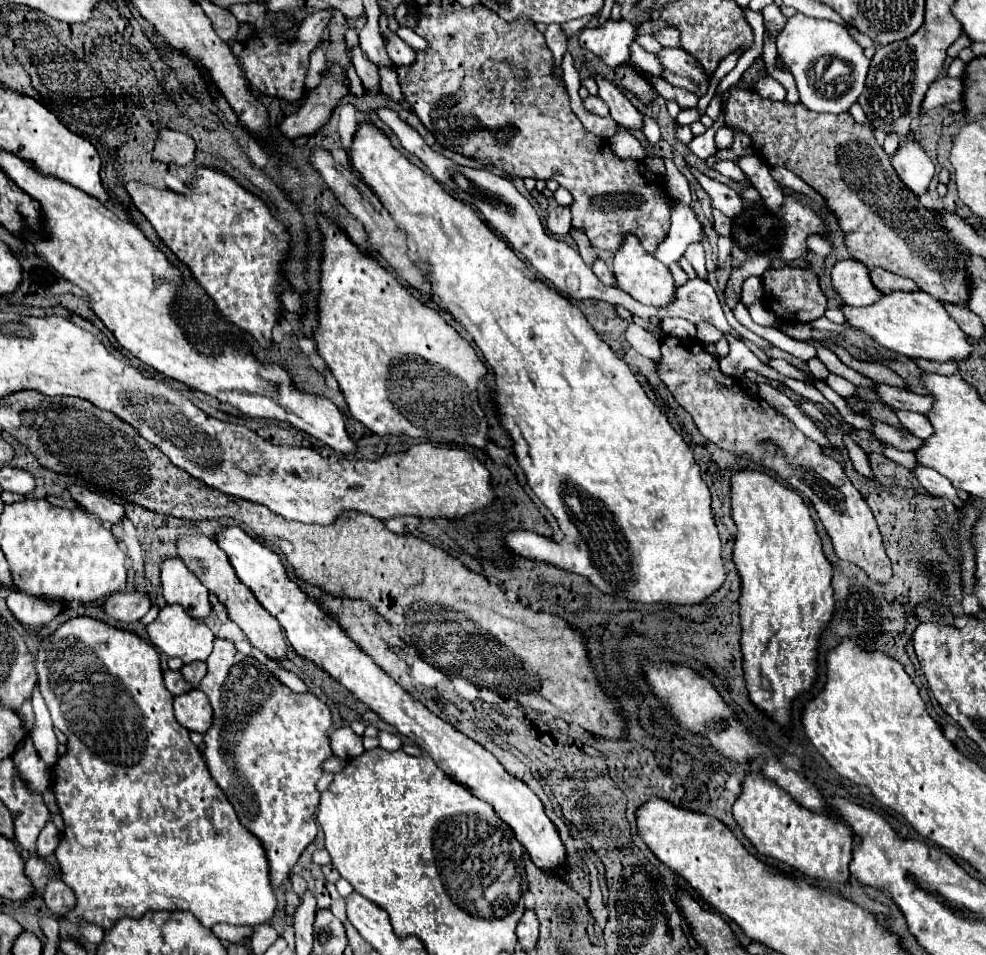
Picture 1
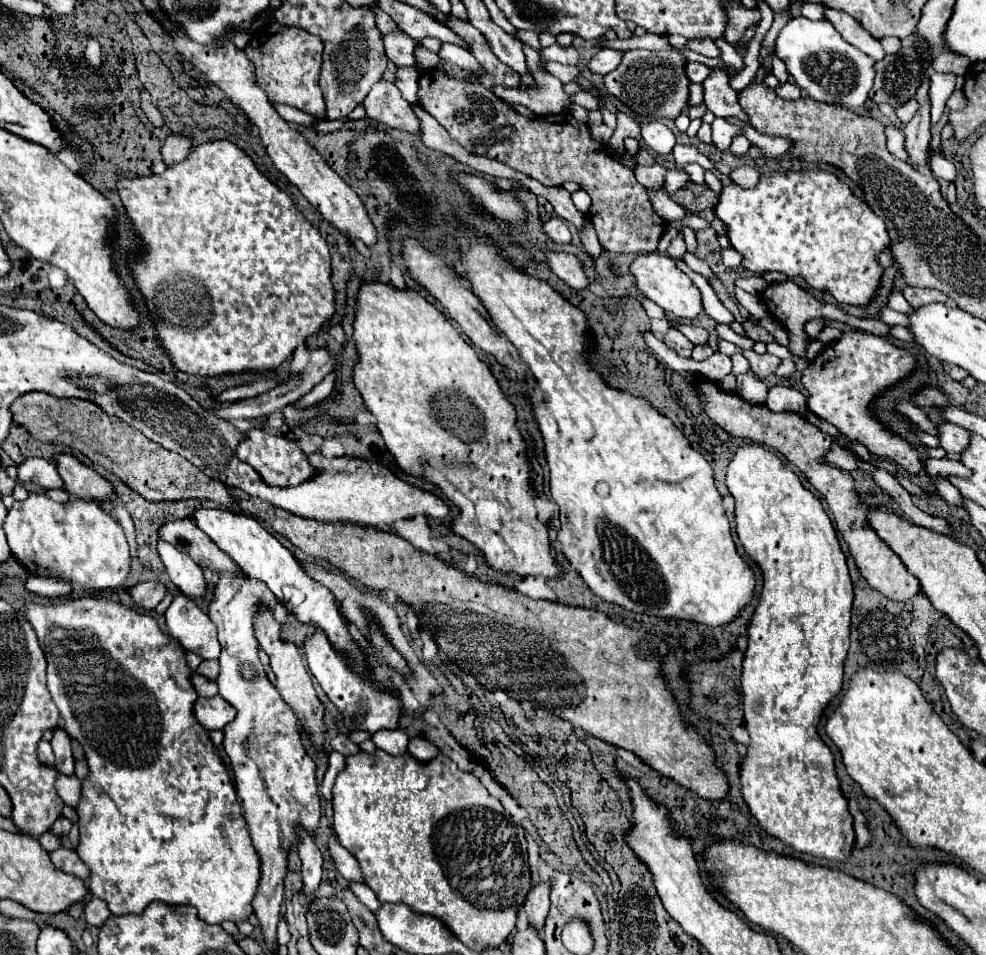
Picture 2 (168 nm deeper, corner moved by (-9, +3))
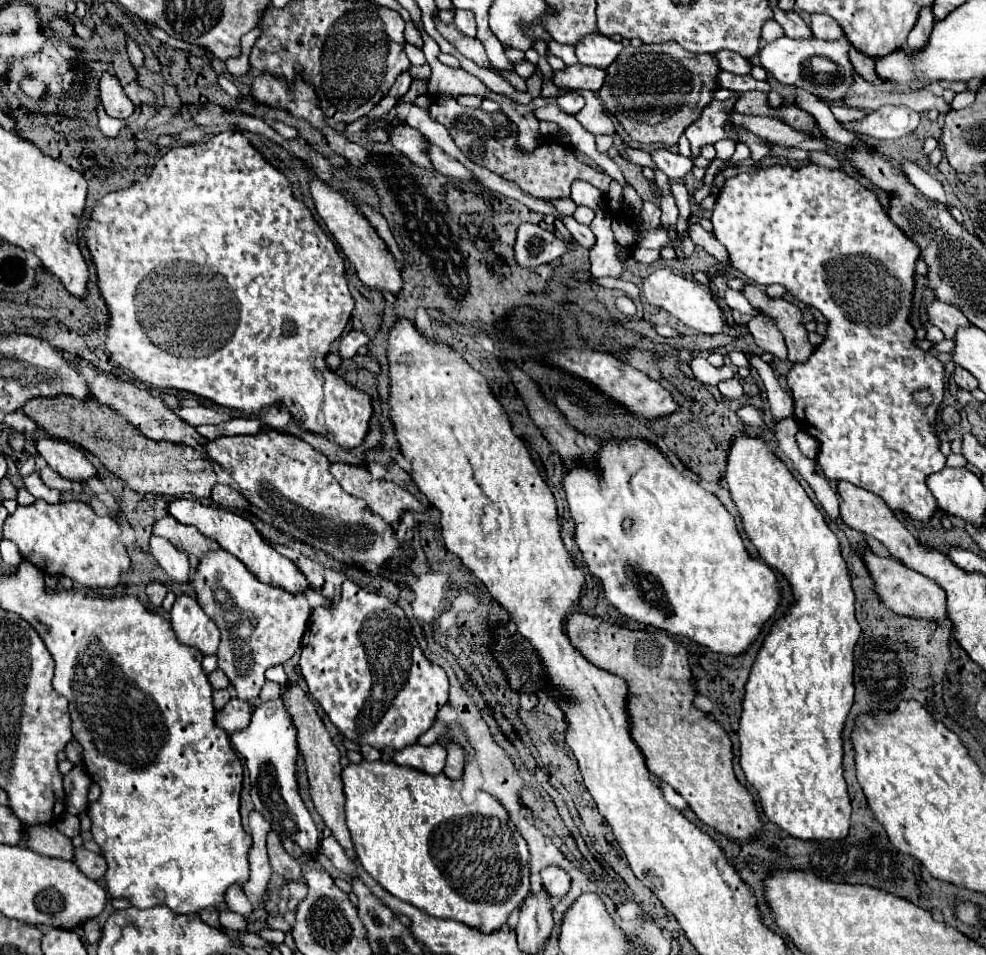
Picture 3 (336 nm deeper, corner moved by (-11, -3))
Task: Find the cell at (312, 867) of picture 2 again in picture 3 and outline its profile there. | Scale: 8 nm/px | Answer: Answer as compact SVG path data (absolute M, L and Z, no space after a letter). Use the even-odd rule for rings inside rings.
M282 696L276 700L260 702L252 714L250 724L246 730L238 730L232 736L234 748L246 758L246 766L250 770L250 796L254 808L270 820L272 828L292 838L304 852L316 852L318 848L318 830L312 822L308 808L304 806L298 794L298 774L296 774L296 760L298 760L298 740L294 722L282 702Z

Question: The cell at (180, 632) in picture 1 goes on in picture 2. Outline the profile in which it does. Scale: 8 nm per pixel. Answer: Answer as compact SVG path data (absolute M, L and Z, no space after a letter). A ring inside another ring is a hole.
M174 596L166 610L168 634L176 638L184 650L198 654L200 658L218 658L220 642L216 638L216 626L204 614L196 602L188 596Z

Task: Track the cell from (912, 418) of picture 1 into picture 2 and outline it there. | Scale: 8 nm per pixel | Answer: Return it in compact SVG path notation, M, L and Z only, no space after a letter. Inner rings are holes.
M942 422L940 426L936 426L936 430L938 430L938 442L946 452L960 454L964 444L968 444L968 430L960 428L956 424Z

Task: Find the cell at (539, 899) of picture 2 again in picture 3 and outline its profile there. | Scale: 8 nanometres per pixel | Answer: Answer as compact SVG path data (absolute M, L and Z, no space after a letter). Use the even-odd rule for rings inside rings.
M548 866L540 872L544 888L548 890L550 898L554 904L560 902L560 898L570 890L570 876L566 870L562 870L560 866Z

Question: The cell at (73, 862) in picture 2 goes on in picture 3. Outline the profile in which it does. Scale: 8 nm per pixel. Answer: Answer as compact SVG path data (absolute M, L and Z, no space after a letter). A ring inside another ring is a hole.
M78 848L76 850L74 864L92 880L102 880L104 872L106 872L106 860L100 854L90 852L86 848Z

